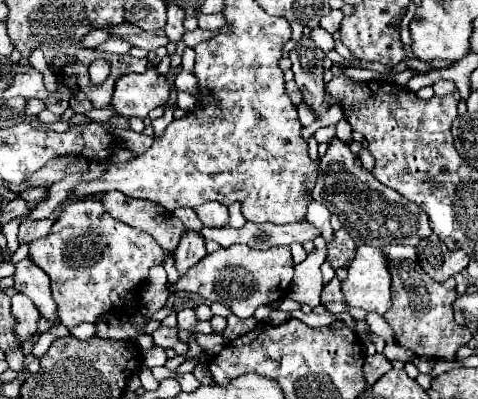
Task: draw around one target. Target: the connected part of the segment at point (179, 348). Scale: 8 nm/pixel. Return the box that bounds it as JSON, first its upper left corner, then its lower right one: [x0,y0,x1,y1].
[151,325,189,355]

